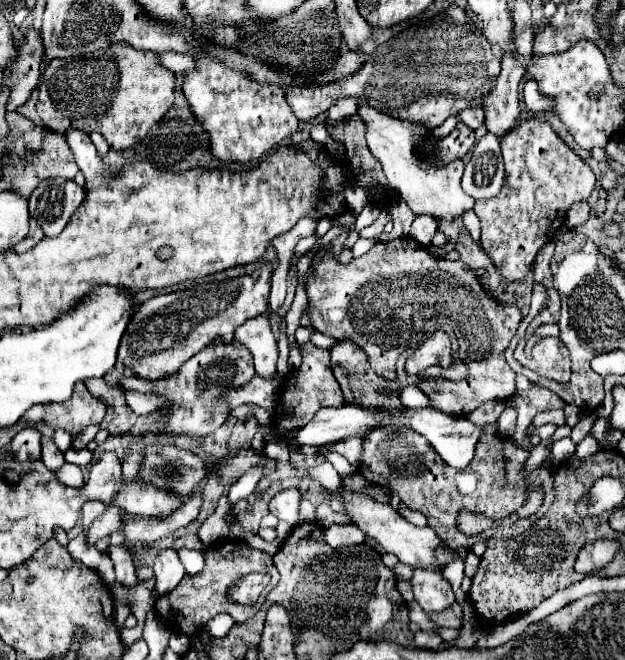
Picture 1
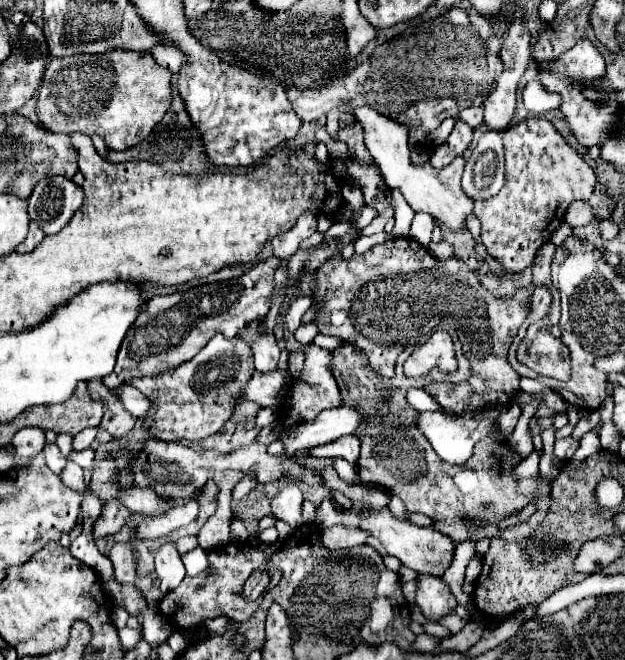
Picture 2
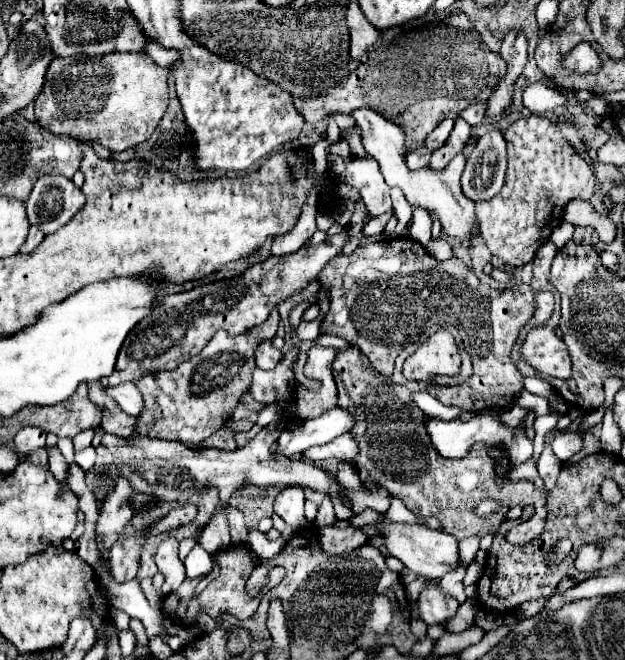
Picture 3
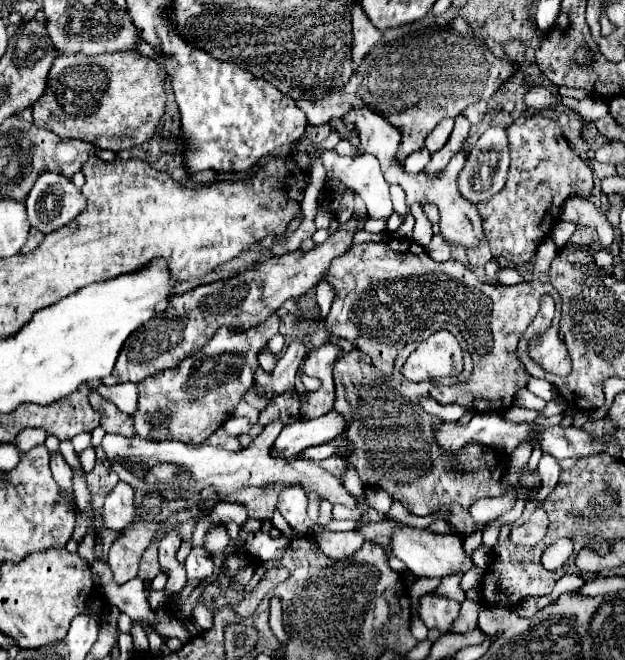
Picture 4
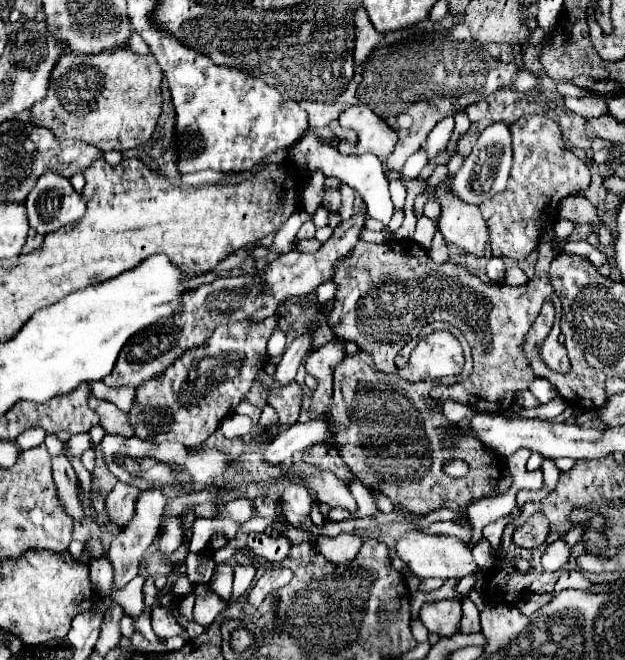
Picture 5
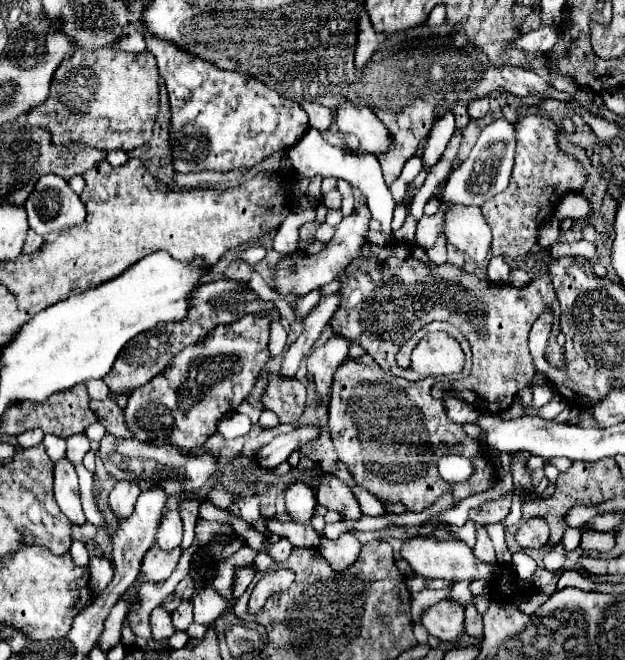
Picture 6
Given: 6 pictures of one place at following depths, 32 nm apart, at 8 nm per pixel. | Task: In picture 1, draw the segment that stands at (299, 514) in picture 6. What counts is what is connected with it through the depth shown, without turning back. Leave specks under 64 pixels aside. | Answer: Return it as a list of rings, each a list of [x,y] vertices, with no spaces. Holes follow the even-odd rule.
[[[288,488],[288,490],[282,490],[282,492],[272,496],[272,500],[268,502],[268,510],[278,520],[284,520],[290,526],[296,526],[296,524],[300,524],[300,520],[298,520],[298,502],[300,502],[298,490]]]

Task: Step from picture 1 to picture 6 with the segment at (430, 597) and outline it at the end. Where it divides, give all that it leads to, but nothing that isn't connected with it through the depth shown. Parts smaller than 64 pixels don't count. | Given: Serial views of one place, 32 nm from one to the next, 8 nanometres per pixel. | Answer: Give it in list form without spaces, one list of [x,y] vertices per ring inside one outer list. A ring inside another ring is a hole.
[[[442,600],[422,612],[428,634],[440,640],[456,640],[464,634],[464,608],[452,600]]]

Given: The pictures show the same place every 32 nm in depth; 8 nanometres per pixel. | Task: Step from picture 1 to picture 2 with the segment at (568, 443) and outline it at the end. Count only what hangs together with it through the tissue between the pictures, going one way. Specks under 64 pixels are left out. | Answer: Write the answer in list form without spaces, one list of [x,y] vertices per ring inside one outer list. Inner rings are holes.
[[[572,436],[562,438],[562,440],[556,440],[556,442],[554,442],[554,456],[556,456],[560,462],[566,462],[566,460],[572,458],[572,454],[576,452],[576,448],[578,448],[578,442],[576,442]]]

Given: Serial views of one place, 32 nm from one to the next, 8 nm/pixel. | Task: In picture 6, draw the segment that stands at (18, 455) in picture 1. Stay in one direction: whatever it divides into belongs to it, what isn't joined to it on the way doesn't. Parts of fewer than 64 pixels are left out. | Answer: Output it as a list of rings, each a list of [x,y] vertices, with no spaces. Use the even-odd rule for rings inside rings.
[[[36,428],[36,430],[26,430],[26,432],[22,432],[22,434],[18,436],[18,440],[20,440],[20,448],[38,446],[38,444],[42,442],[42,438],[44,438],[44,432],[40,432],[38,428]]]

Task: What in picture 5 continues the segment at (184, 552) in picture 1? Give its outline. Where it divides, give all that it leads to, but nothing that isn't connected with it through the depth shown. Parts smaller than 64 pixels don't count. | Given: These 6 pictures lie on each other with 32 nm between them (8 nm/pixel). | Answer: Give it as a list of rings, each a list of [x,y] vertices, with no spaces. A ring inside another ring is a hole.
[[[204,550],[190,552],[186,558],[186,576],[198,586],[206,586],[212,580],[214,568],[216,568],[216,564]]]

